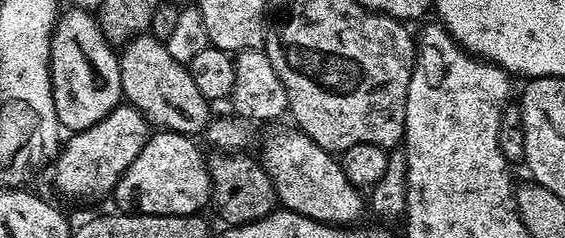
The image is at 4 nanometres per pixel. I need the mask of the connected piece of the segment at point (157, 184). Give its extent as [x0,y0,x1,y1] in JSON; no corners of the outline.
[112,130,213,215]

